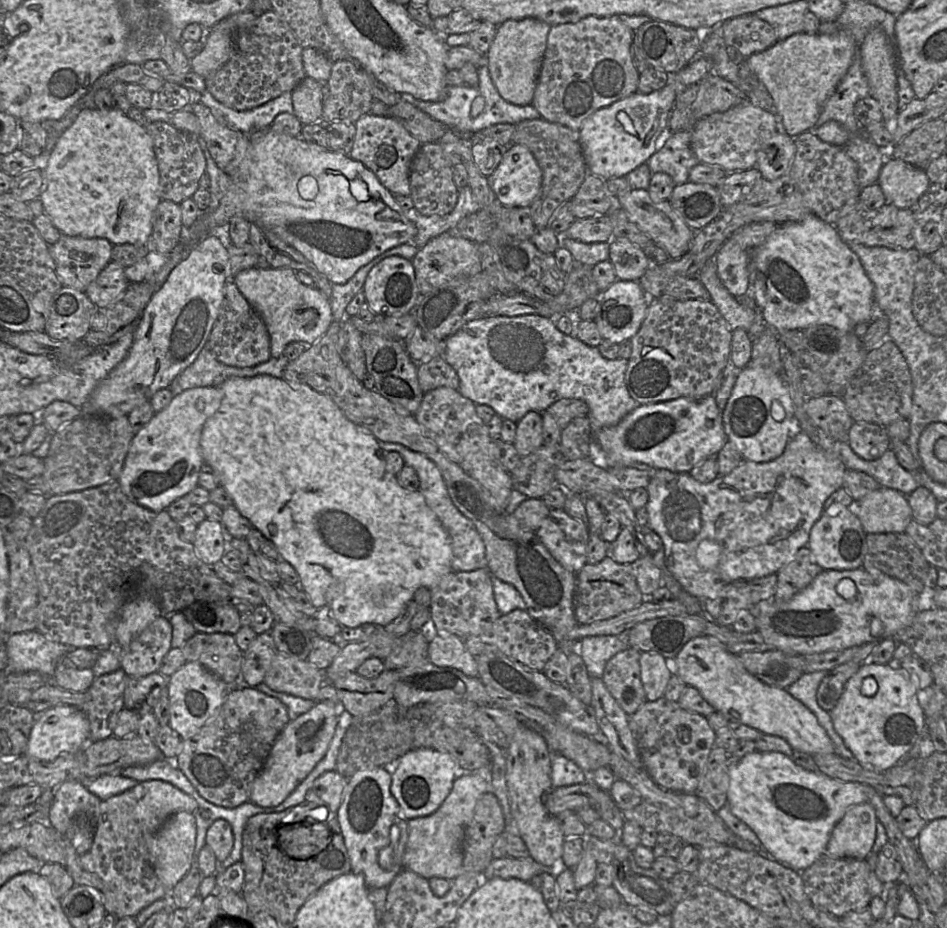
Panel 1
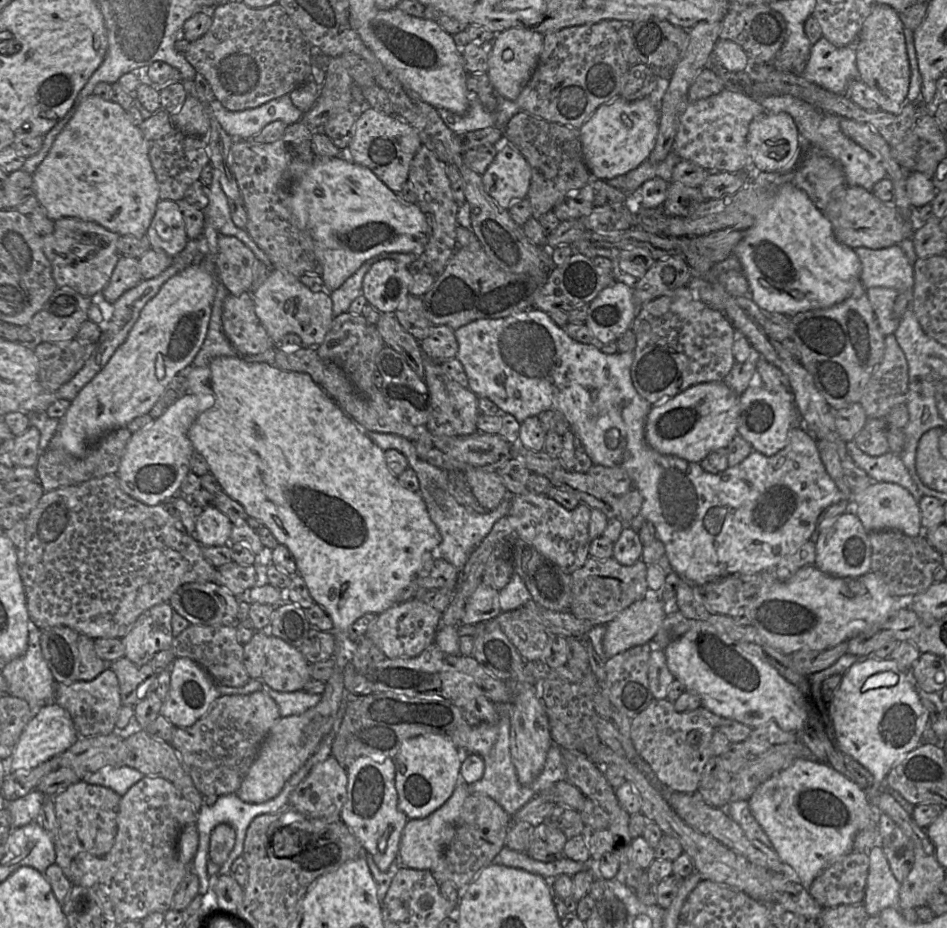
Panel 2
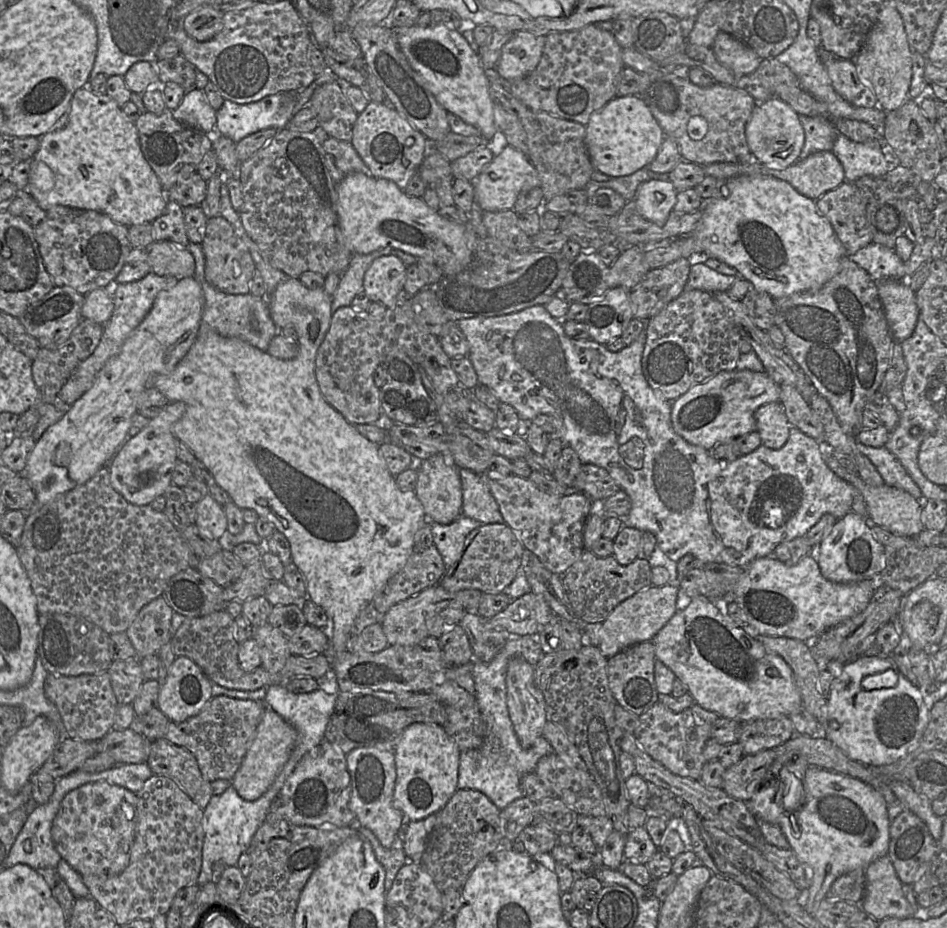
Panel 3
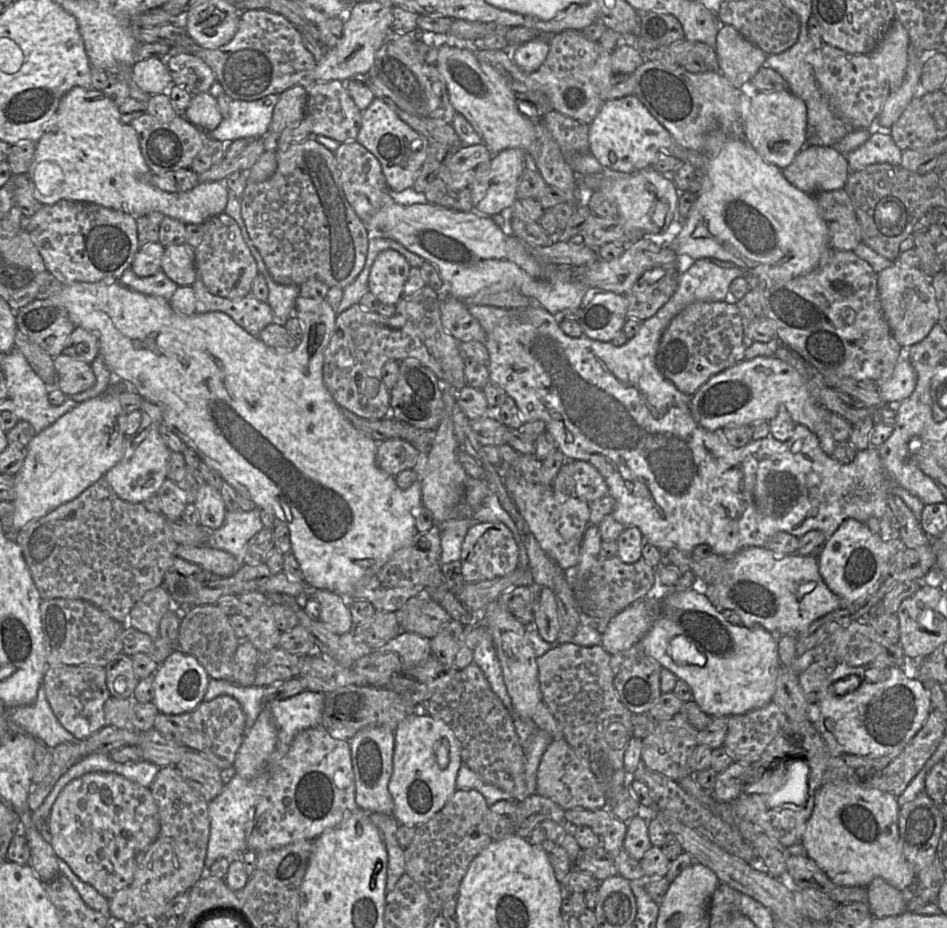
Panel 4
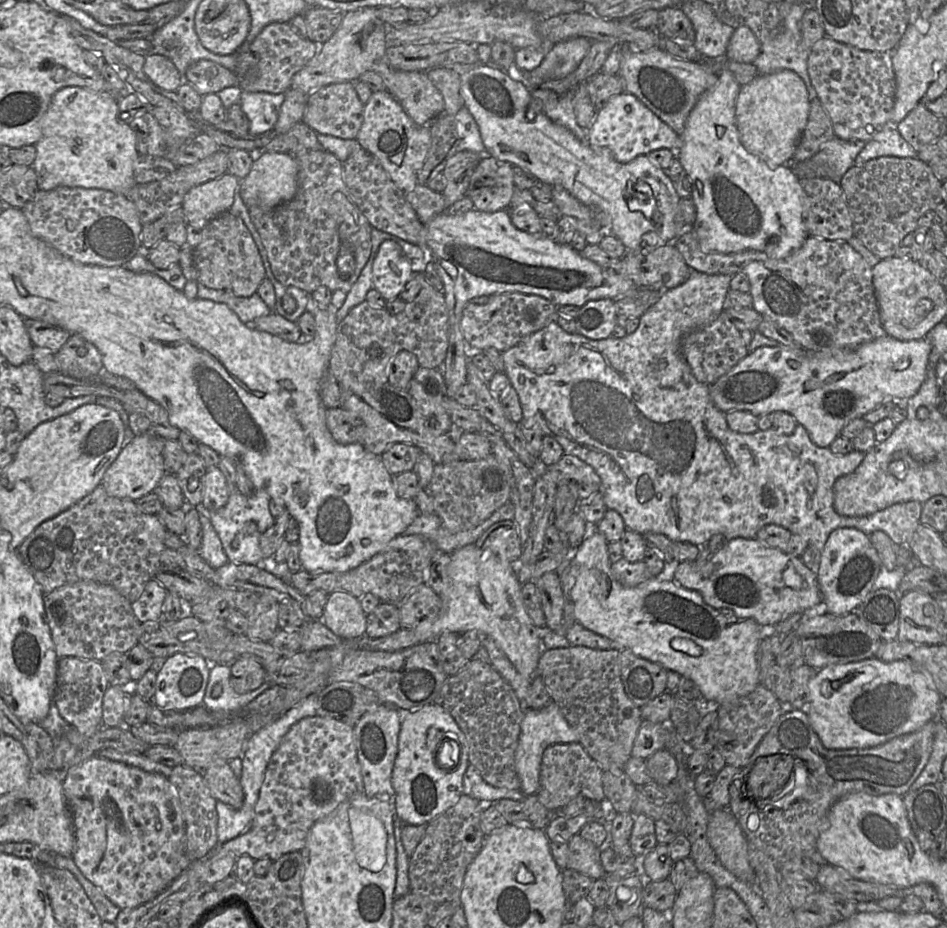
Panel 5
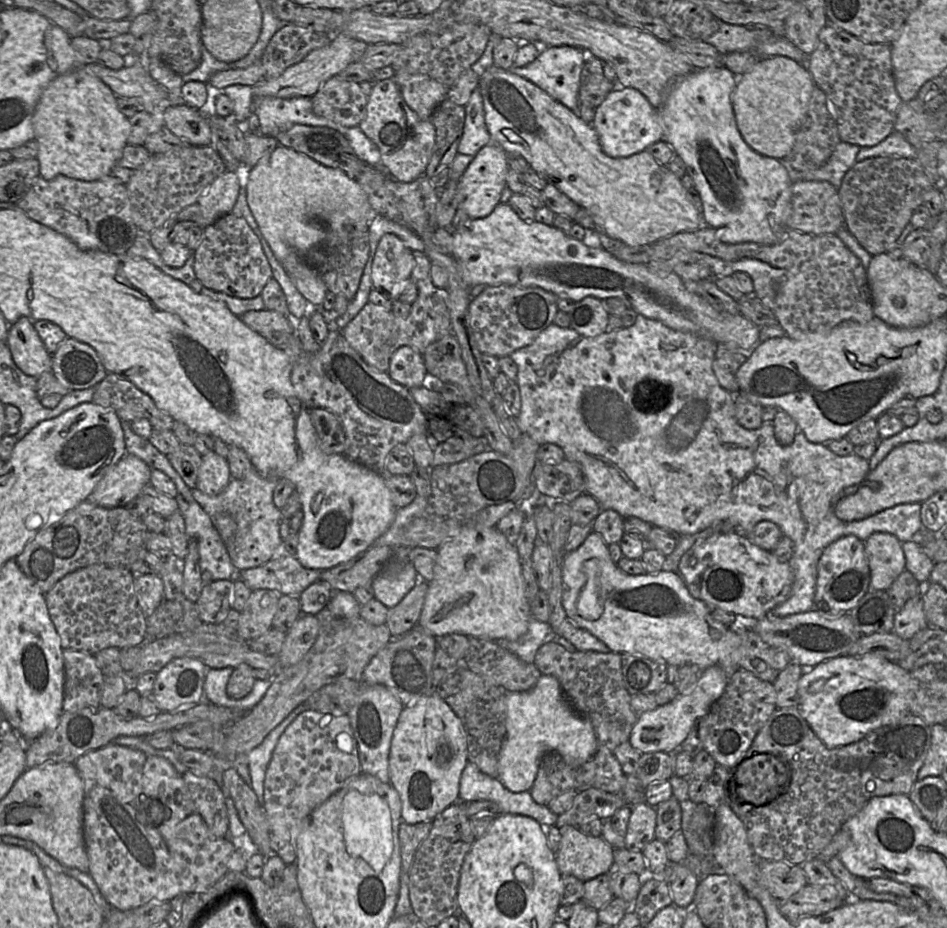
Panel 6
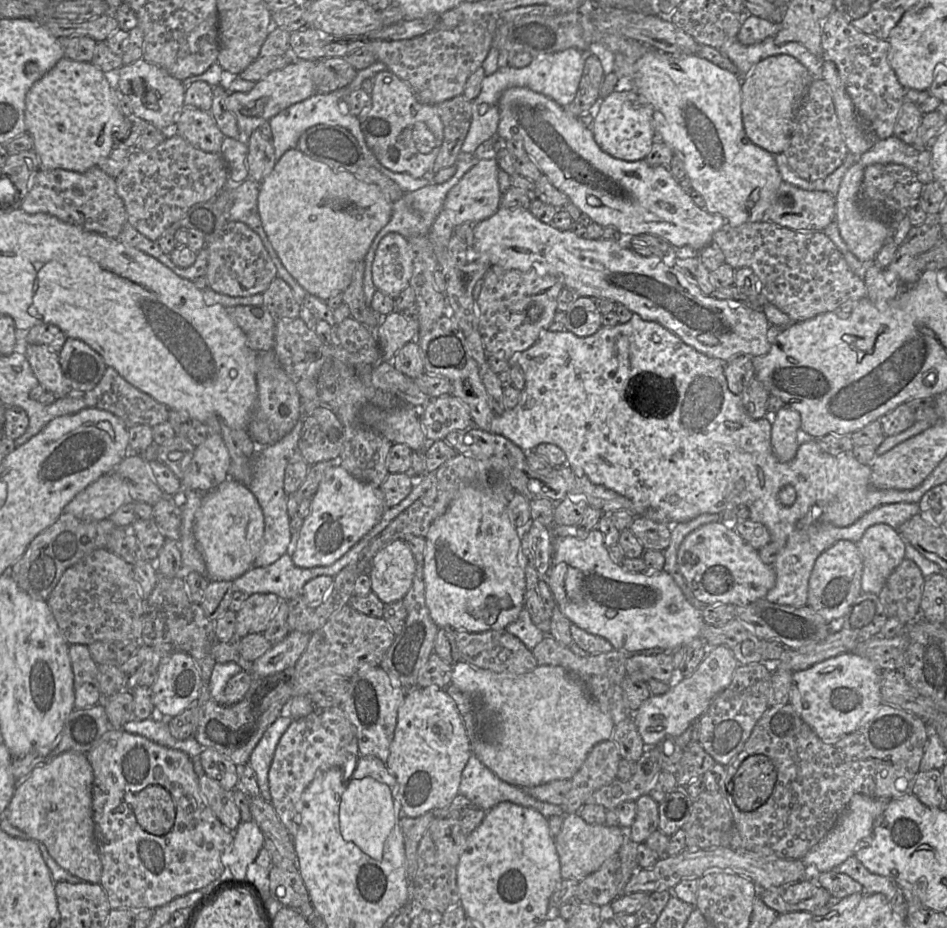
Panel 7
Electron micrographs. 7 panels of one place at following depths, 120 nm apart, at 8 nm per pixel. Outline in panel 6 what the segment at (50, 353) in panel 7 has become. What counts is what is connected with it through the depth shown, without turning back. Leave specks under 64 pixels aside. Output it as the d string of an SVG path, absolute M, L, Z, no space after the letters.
M22 316L17 322L9 325L6 344L11 351L13 361L24 374L39 378L43 373L52 371L52 355L46 350L29 318Z

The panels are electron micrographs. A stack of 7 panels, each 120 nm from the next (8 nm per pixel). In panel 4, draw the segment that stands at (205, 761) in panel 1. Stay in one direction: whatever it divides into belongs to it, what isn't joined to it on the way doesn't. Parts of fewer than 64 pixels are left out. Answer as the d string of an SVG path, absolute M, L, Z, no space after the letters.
M219 695L201 702L195 709L182 714L158 713L154 729L165 738L207 757L220 770L233 766L246 733L245 714L240 703L229 695Z

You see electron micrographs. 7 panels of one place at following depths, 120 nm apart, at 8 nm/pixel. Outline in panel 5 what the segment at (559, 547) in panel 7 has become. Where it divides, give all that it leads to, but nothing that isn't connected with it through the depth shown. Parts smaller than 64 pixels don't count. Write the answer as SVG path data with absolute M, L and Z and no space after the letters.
M590 530L588 536L583 540L580 546L571 551L571 561L569 564L569 572L574 578L574 585L570 591L570 600L573 605L573 614L575 622L581 624L586 629L608 638L612 643L616 644L616 649L631 650L636 656L647 659L653 663L657 663L667 671L672 670L680 674L682 677L692 680L699 688L701 696L709 701L715 701L718 704L726 700L732 700L737 697L746 696L760 684L759 665L758 665L758 649L762 640L762 626L753 618L739 620L736 623L729 623L718 609L708 605L702 595L695 591L687 589L673 581L660 581L656 577L641 583L632 588L622 586L614 579L610 571L610 561L607 552L608 542L606 538L597 530Z

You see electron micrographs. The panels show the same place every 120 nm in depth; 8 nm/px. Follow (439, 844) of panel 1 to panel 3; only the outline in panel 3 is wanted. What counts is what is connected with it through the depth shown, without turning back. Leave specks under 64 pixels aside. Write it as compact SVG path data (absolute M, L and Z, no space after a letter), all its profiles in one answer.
M436 815L419 821L406 821L402 831L402 843L409 862L419 862L435 822Z

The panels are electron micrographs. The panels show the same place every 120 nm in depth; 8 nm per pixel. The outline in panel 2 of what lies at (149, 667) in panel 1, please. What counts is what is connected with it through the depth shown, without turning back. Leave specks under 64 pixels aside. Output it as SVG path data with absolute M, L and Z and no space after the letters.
M164 602L143 612L137 618L130 631L121 638L125 648L124 657L134 664L141 666L149 663L157 652L171 648L174 638L171 628L173 611L171 605Z

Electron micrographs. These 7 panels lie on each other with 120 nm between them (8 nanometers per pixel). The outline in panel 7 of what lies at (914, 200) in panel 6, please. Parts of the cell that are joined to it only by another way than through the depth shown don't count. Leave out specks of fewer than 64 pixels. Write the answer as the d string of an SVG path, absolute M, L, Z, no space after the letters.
M871 164L865 167L859 192L859 203L865 212L878 215L888 225L888 240L892 240L913 200L921 196L923 184L913 170L900 164Z

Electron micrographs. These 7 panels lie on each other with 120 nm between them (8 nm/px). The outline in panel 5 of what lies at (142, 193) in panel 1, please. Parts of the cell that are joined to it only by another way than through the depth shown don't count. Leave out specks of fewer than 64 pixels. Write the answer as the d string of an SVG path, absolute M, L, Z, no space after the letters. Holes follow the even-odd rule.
M69 86L58 90L52 97L51 103L44 117L42 118L42 137L35 144L36 156L32 164L35 170L38 182L38 189L43 191L50 191L59 186L66 187L82 187L82 188L96 188L112 191L129 196L129 191L136 184L134 179L135 162L139 157L137 151L136 135L130 128L129 124L124 123L119 118L118 101L107 91L93 91L84 87ZM226 172L188 191L181 204L186 224L202 230L213 218L229 211L240 183L239 178Z

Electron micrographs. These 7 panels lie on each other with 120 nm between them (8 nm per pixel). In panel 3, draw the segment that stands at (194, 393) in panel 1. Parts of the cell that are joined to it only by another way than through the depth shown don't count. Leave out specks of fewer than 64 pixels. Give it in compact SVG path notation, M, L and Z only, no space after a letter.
M182 401L169 402L135 436L127 437L109 462L110 483L129 503L149 505L172 484L172 473L178 460L176 436L172 427L183 416L185 409L186 405Z

